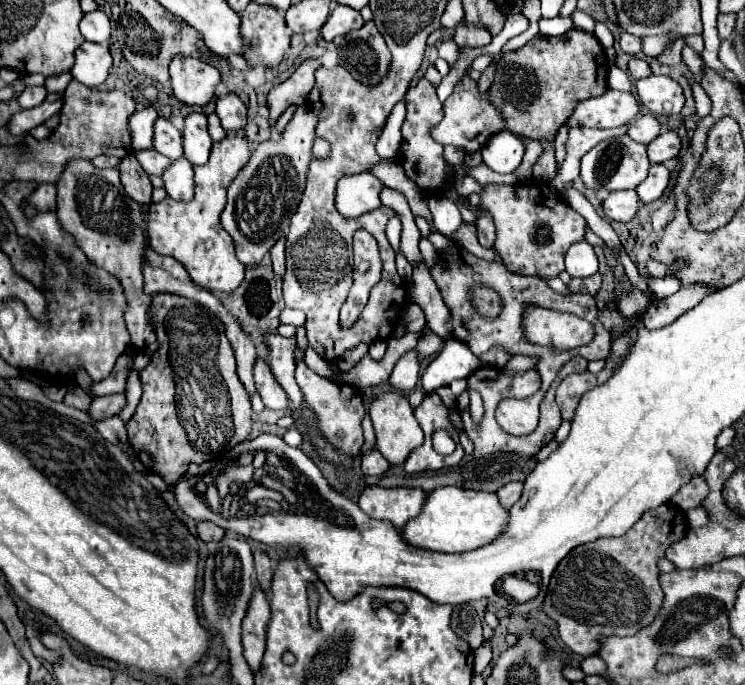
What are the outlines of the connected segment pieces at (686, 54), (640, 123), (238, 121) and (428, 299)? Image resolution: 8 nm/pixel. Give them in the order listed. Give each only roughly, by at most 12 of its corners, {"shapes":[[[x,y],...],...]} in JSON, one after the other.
{"shapes":[[[683,47],[681,59],[693,73],[701,71],[701,55]],[[651,113],[639,115],[629,125],[633,141],[649,145],[661,125]],[[229,93],[217,99],[217,117],[229,133],[247,123],[243,101]],[[427,265],[413,269],[413,303],[429,329],[451,335],[451,315]]]}

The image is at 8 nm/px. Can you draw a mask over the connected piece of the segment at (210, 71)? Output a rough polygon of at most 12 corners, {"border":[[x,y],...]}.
{"border":[[173,57],[169,75],[185,105],[207,105],[221,81],[201,59]]}

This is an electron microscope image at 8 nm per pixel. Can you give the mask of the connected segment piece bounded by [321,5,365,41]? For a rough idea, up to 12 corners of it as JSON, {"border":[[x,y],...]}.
{"border":[[337,5],[321,37],[325,41],[359,29],[363,17],[351,7]]}

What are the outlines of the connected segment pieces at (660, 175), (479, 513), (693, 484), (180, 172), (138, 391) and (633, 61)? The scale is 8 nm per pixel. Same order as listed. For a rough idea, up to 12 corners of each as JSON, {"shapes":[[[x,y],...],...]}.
{"shapes":[[[651,165],[635,187],[641,203],[657,201],[667,189],[669,169]],[[437,487],[405,543],[465,553],[503,531],[495,493]],[[703,475],[671,497],[681,511],[700,506],[709,487]],[[185,157],[161,177],[171,199],[193,197],[193,169]],[[137,370],[127,378],[127,403],[119,416],[125,423],[135,413],[142,395]],[[631,57],[627,73],[633,79],[651,75],[645,59]]]}

